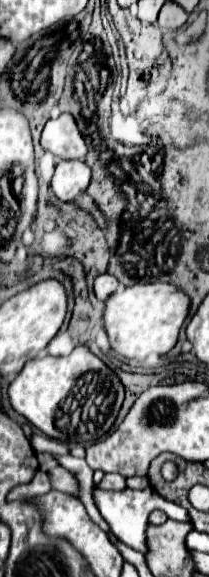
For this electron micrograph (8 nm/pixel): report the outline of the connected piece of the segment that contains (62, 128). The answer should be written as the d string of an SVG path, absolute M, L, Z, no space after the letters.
M61 114L45 124L41 134L41 146L63 160L85 160L87 146L71 114Z

